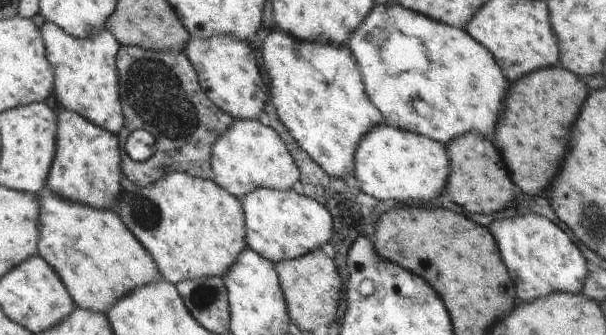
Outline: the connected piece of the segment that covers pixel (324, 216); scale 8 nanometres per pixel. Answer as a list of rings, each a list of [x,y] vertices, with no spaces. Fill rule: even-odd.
[[[256,188],[240,201],[244,210],[247,247],[254,250],[261,258],[273,263],[302,257],[322,247],[332,237],[331,213],[315,199],[297,194],[293,189],[281,192],[268,188]]]

